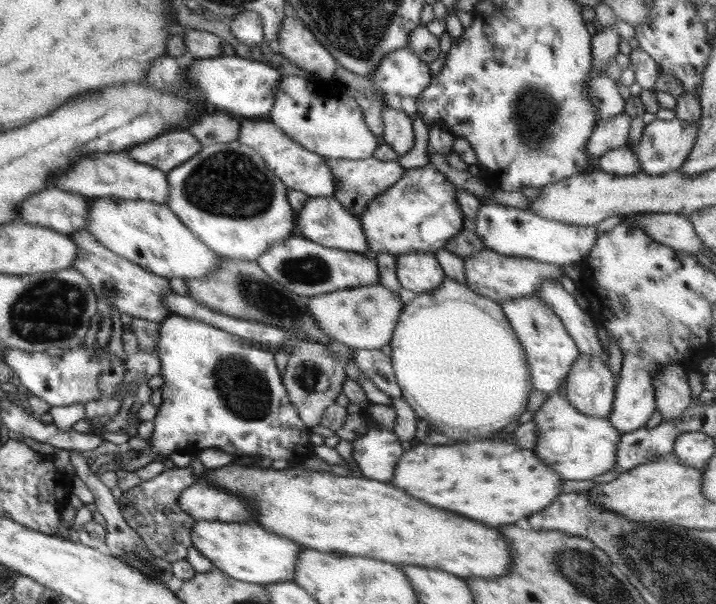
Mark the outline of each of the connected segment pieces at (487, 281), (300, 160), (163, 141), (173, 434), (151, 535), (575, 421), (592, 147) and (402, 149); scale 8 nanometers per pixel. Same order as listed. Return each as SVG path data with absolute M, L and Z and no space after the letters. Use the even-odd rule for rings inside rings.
M492 250L478 252L478 254L465 259L463 263L467 287L476 294L497 303L531 296L544 281L558 281L560 283L561 276L565 275L563 265L538 262L530 258L506 256Z
M243 118L240 120L240 134L237 142L250 146L257 154L264 159L267 167L280 181L288 188L305 192L309 197L332 197L338 184L330 167L325 163L325 158L318 156L308 150L304 150L300 144L288 138L280 128L266 120L256 118Z
M180 129L164 132L156 140L132 146L122 153L168 174L176 169L176 166L201 152L202 148L200 142L188 130Z
M172 315L159 323L155 351L160 359L159 375L164 384L160 388L162 403L153 419L154 430L148 440L150 449L122 450L113 460L114 463L122 466L144 452L168 456L178 448L188 446L196 446L198 452L202 449L222 449L235 457L248 455L259 460L290 460L294 456L292 446L306 432L306 426L300 420L298 409L289 401L282 373L276 367L271 351L217 326L180 315Z
M191 467L166 469L138 486L125 490L118 500L121 516L125 523L143 540L144 547L155 557L173 563L186 557L188 548L192 546L191 528L197 520L184 512L179 505L179 494L185 488L198 482Z
M559 393L547 394L542 406L533 413L538 438L532 450L552 470L566 480L590 480L611 470L616 462L617 444L621 432L607 417L591 417L576 410L566 397Z
M622 112L612 118L598 121L586 146L588 157L590 159L602 157L606 152L627 147L630 144L629 130L633 119Z
M378 102L383 107L384 140L398 156L406 155L414 149L415 135L413 121L402 111L394 110L387 103Z

